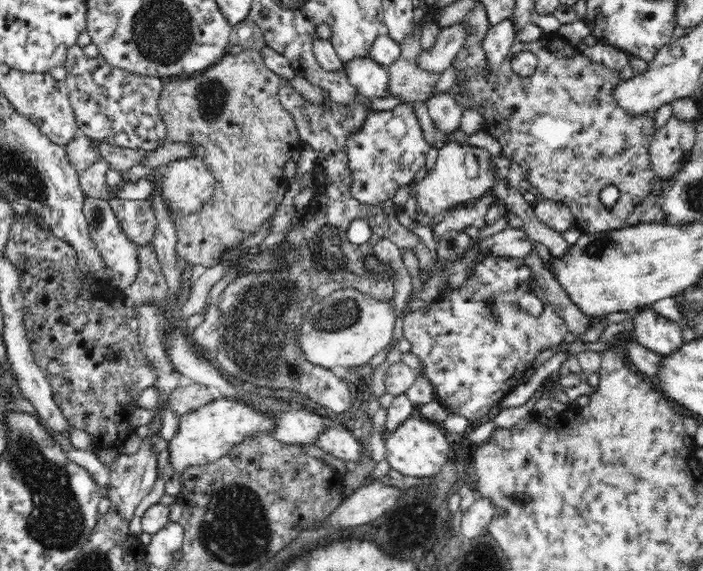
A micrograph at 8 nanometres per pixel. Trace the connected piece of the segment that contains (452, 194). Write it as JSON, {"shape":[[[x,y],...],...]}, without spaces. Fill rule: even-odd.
{"shape":[[[448,142],[439,149],[434,169],[418,181],[411,194],[417,196],[417,203],[424,214],[433,217],[444,210],[450,211],[491,194],[494,188],[494,174],[494,158],[484,146]]]}

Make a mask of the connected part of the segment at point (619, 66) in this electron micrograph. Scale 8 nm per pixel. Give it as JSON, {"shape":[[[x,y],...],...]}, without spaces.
{"shape":[[[602,42],[588,47],[584,54],[594,62],[602,63],[608,68],[620,71],[623,80],[630,80],[630,78],[636,78],[636,76],[643,74],[642,71],[634,69],[630,65],[630,56],[625,51]]]}

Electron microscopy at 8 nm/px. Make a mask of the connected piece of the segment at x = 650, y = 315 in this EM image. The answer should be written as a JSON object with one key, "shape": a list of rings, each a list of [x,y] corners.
{"shape":[[[642,308],[631,320],[635,325],[631,334],[634,340],[662,358],[678,352],[684,345],[683,329],[679,324],[655,314],[651,308]]]}

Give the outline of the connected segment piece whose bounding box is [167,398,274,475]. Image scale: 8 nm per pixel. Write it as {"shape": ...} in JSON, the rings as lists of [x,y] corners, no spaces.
{"shape":[[[216,399],[179,416],[178,431],[172,440],[168,441],[167,468],[170,473],[180,475],[188,468],[214,464],[215,460],[231,452],[234,445],[254,438],[260,432],[274,433],[274,425],[267,416],[255,412],[251,406],[239,400]]]}

